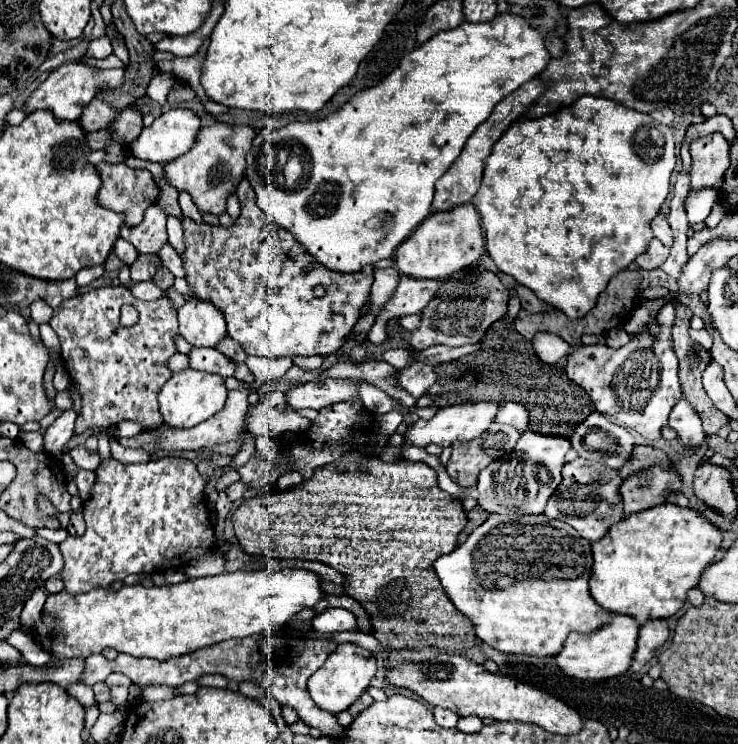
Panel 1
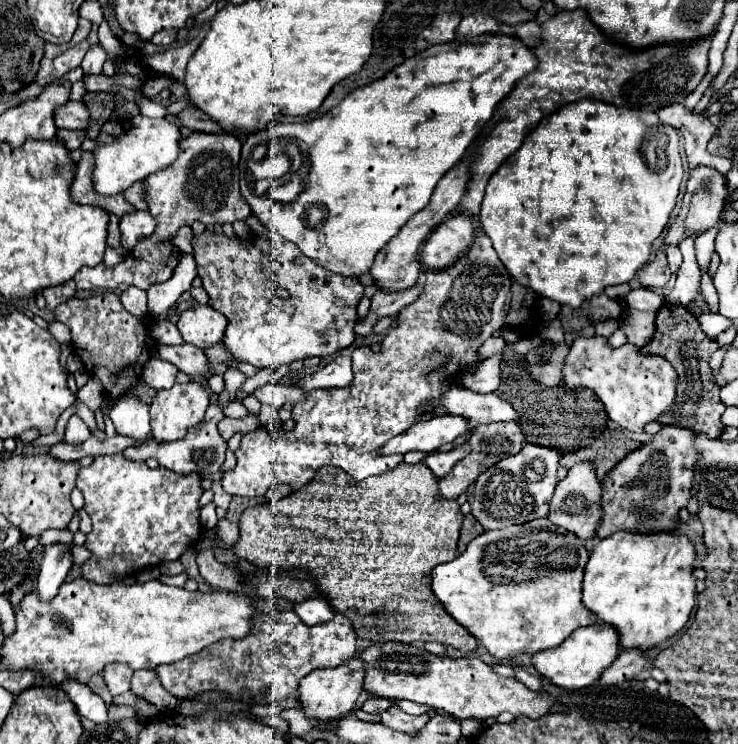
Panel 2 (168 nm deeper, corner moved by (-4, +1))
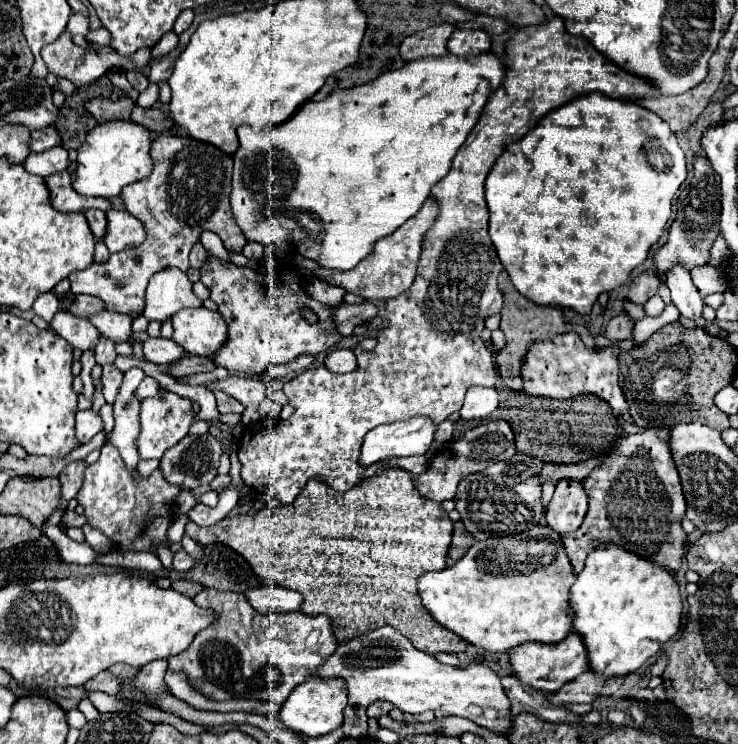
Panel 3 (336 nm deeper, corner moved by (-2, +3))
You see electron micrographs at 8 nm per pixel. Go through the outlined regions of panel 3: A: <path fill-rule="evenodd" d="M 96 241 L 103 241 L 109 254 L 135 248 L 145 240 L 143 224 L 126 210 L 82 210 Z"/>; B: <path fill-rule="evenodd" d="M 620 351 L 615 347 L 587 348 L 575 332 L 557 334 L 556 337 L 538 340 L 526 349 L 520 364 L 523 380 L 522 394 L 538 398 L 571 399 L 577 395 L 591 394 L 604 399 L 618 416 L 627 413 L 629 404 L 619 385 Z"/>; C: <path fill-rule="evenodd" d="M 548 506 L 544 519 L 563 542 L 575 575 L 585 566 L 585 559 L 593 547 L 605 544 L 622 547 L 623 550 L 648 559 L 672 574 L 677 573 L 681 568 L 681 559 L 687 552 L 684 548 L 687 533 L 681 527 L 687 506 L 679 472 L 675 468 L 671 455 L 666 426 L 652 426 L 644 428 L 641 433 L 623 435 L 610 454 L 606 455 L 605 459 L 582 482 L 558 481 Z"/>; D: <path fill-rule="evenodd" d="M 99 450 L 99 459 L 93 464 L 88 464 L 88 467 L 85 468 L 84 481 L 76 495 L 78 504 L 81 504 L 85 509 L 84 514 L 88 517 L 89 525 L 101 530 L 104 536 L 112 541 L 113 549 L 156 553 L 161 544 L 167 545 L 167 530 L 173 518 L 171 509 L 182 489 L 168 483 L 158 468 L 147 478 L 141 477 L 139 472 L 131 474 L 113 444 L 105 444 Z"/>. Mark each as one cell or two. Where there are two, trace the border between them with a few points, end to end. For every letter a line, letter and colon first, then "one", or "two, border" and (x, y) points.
A: two, border (106, 211), (105, 234), (102, 240)
B: one
C: two, border (582, 482), (587, 495), (586, 513), (575, 530), (558, 536)
D: one

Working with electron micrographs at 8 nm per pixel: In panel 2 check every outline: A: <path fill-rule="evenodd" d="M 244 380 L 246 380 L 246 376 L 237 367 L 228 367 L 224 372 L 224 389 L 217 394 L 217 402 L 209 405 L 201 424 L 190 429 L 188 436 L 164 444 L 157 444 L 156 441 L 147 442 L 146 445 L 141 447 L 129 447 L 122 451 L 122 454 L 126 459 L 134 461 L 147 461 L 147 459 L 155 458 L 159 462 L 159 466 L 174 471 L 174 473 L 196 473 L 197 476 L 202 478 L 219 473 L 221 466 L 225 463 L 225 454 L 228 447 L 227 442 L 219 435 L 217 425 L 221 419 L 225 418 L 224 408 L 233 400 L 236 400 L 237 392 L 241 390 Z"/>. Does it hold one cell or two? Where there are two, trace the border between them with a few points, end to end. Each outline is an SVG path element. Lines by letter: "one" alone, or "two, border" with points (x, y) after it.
A: one

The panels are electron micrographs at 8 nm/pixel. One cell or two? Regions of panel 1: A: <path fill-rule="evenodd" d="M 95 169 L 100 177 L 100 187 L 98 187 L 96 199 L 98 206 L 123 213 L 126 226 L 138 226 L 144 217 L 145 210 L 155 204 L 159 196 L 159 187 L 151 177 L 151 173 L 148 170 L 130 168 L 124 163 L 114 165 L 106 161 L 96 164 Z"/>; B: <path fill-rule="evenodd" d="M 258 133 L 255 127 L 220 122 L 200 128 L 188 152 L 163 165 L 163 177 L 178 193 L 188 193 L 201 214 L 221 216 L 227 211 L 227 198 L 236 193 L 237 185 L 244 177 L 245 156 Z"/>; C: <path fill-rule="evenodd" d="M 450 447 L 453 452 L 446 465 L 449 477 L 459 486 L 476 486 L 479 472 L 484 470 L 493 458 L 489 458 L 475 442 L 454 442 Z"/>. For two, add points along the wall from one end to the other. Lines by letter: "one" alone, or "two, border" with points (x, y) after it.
A: one
B: one
C: one

